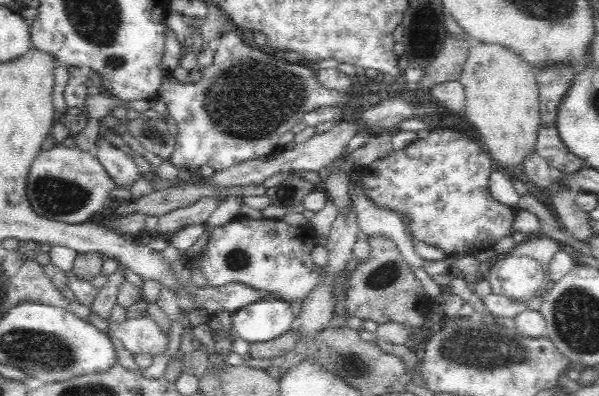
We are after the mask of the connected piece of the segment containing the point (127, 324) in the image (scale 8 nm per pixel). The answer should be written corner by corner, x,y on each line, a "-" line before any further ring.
149,316
116,321
105,317
107,320
107,335
111,339
119,339
129,353
147,353
159,355
167,349
168,337
161,332
158,324

